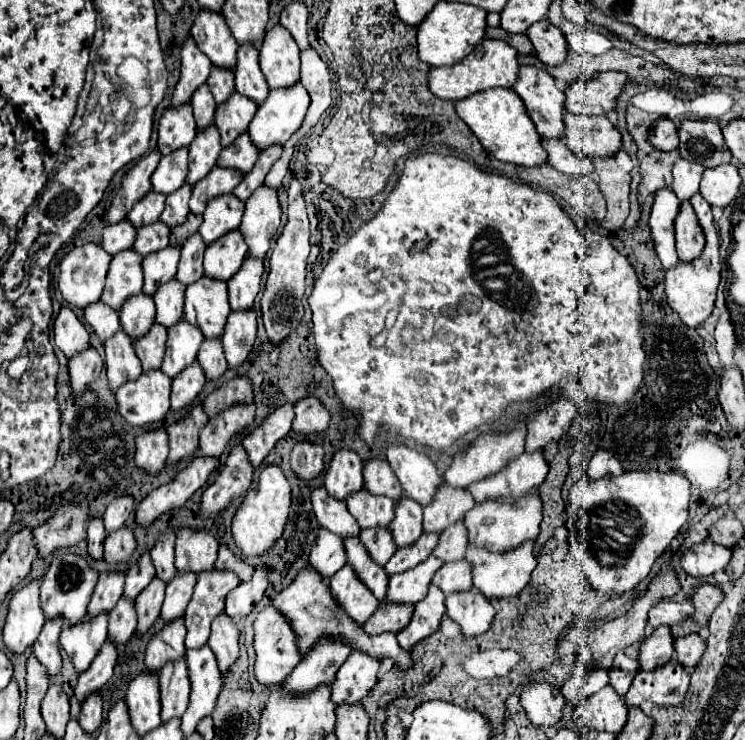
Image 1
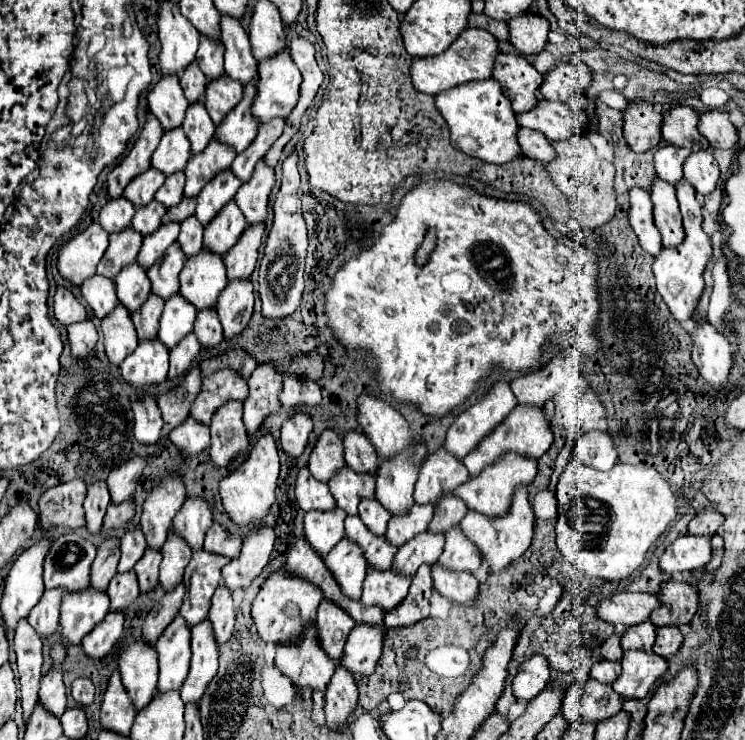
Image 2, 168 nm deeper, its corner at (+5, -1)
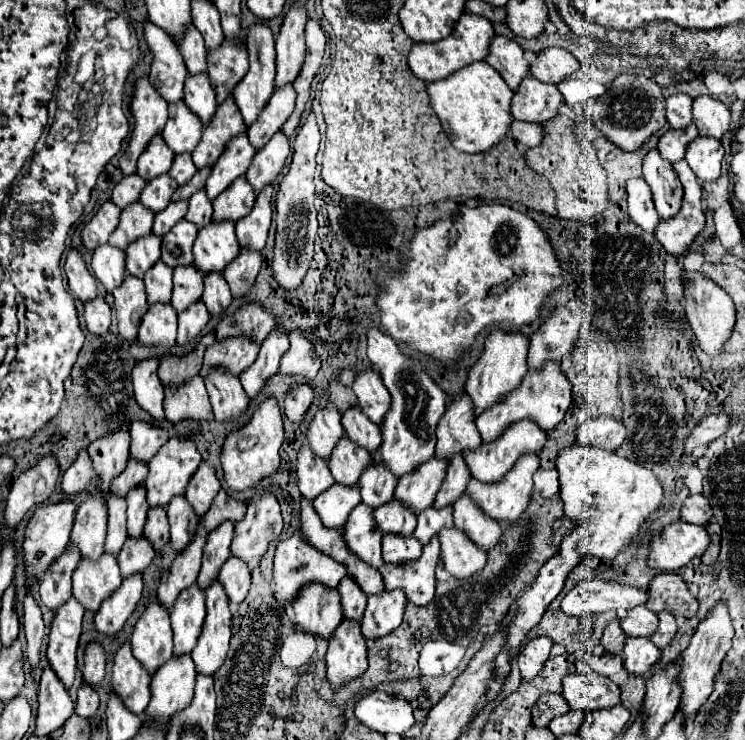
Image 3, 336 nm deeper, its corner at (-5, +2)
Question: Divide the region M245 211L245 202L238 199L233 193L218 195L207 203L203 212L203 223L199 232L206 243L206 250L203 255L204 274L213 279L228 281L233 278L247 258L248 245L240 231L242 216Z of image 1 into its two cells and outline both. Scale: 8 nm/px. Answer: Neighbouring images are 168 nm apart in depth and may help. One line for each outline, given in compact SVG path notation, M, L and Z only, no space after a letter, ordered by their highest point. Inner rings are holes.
M233 193L218 195L208 202L203 212L203 223L199 228L206 246L229 231L239 228L244 211L245 202Z
M240 228L233 229L206 246L203 255L204 274L227 282L239 271L247 253L248 245Z

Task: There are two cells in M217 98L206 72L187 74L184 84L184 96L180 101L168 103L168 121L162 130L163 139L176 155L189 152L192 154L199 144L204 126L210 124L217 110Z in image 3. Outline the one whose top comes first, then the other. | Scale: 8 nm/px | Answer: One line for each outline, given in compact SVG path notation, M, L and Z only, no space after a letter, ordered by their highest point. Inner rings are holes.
M206 72L187 74L183 102L203 122L210 124L217 110L217 98Z
M183 100L168 103L168 121L162 130L163 139L176 155L192 154L203 134L204 124L188 109Z

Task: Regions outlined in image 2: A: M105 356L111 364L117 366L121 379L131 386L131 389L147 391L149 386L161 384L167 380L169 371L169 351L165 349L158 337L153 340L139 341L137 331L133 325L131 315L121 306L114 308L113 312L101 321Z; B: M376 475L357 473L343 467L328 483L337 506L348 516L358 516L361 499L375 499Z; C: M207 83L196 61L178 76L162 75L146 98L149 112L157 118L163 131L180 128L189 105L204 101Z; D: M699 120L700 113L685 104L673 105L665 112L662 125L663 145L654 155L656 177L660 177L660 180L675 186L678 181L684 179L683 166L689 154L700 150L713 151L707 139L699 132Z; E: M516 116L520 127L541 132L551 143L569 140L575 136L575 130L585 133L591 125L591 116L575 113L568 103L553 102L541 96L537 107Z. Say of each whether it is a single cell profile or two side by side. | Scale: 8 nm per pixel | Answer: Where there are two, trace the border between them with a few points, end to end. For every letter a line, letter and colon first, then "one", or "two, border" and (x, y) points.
A: two, border (140, 341), (129, 354), (118, 367)
B: one
C: two, border (178, 76), (180, 88), (189, 104)
D: two, border (663, 144), (686, 147), (691, 153)
E: one

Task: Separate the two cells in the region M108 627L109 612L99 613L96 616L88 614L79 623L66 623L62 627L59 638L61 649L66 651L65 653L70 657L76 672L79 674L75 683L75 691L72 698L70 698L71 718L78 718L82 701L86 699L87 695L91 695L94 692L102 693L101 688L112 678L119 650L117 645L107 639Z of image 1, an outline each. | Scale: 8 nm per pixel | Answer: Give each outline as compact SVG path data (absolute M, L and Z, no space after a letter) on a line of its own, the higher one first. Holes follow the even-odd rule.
M109 612L99 615L85 615L75 624L64 624L60 632L61 649L72 660L76 672L80 674L94 660L108 637Z
M106 638L102 648L98 651L98 655L95 655L90 666L87 666L86 670L79 674L75 683L75 691L70 698L71 718L78 718L82 701L86 699L87 695L94 692L102 693L101 688L112 678L118 655L117 645Z

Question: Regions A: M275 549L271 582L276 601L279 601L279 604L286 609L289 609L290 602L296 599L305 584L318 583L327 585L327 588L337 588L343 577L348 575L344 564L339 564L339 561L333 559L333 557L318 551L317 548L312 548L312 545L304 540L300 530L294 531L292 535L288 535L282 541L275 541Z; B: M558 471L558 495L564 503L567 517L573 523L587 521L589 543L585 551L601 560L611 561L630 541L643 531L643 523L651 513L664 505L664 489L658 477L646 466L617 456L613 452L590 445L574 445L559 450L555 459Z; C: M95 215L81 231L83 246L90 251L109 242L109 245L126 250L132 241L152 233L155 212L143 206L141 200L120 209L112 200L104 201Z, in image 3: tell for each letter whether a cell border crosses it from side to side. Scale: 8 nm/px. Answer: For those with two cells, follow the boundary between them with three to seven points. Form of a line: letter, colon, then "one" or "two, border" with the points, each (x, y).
A: one
B: one
C: two, border (122, 209), (119, 213), (118, 222), (107, 239), (108, 241)

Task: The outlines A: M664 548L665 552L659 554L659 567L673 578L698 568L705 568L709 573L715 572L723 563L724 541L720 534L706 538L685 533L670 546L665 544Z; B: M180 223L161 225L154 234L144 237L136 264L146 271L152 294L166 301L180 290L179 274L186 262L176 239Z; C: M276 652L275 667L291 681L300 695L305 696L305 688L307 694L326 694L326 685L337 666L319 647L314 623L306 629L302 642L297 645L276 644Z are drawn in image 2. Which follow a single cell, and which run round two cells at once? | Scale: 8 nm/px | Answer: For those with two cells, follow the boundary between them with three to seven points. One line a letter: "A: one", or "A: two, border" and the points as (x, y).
A: two, border (710, 538), (711, 557), (705, 567)
B: two, border (175, 243), (162, 257), (146, 271)
C: one

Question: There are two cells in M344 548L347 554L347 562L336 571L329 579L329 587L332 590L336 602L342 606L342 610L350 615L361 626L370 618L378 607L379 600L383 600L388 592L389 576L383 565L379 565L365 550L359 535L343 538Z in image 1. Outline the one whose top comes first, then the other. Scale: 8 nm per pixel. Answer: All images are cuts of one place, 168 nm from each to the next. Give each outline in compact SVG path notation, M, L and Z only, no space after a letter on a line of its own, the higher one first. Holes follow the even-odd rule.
M359 535L343 538L347 554L347 562L356 570L356 575L365 583L374 594L374 597L383 600L388 592L389 576L383 565L379 565L365 550Z
M346 562L328 582L333 597L342 606L342 610L363 626L378 607L379 599L358 578L356 570Z

